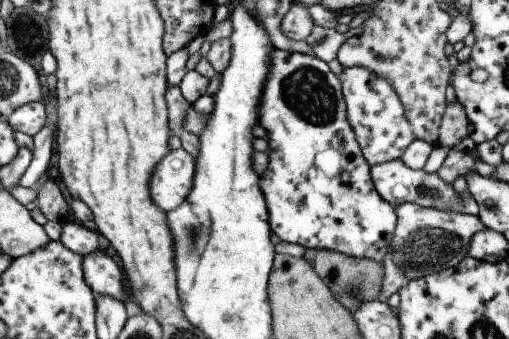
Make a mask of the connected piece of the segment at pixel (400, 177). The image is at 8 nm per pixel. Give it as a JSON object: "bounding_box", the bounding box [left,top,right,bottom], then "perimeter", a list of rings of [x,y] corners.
{"bounding_box":[371,159,479,216],"perimeter":[[[401,159],[371,167],[371,178],[377,193],[394,209],[401,204],[410,203],[444,212],[471,214],[472,216],[479,213],[478,203],[468,191],[456,193],[453,185],[440,178],[437,173],[428,174],[424,170],[410,169]]]}

